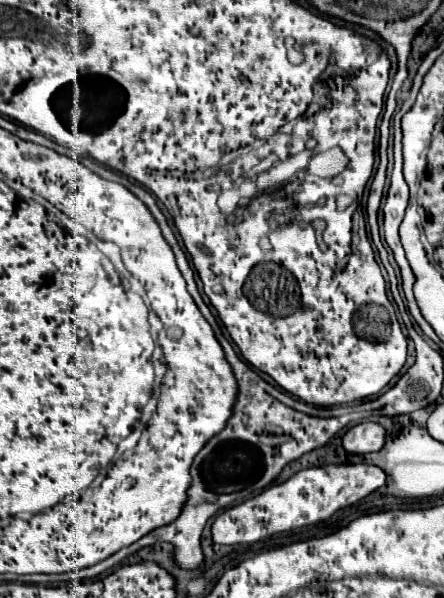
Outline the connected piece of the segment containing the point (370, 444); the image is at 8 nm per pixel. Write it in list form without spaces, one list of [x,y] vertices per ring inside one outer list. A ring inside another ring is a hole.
[[[358,423],[342,437],[342,447],[350,455],[364,455],[384,447],[384,427],[378,423]]]

